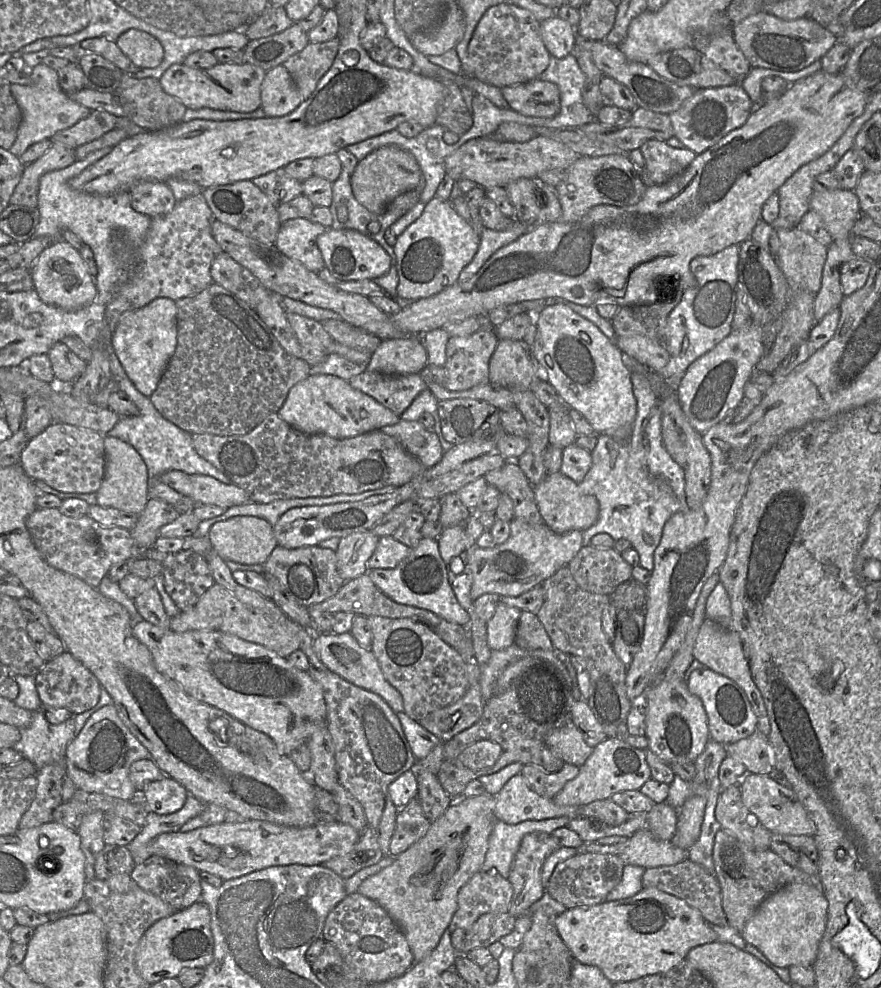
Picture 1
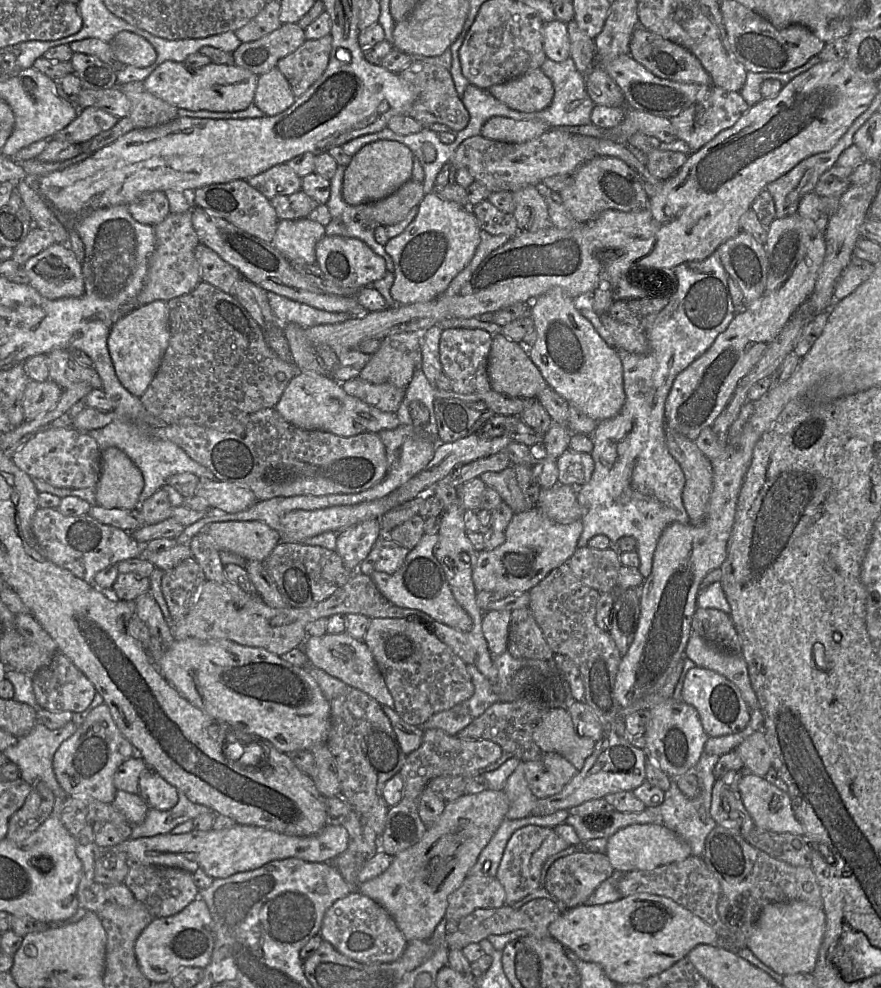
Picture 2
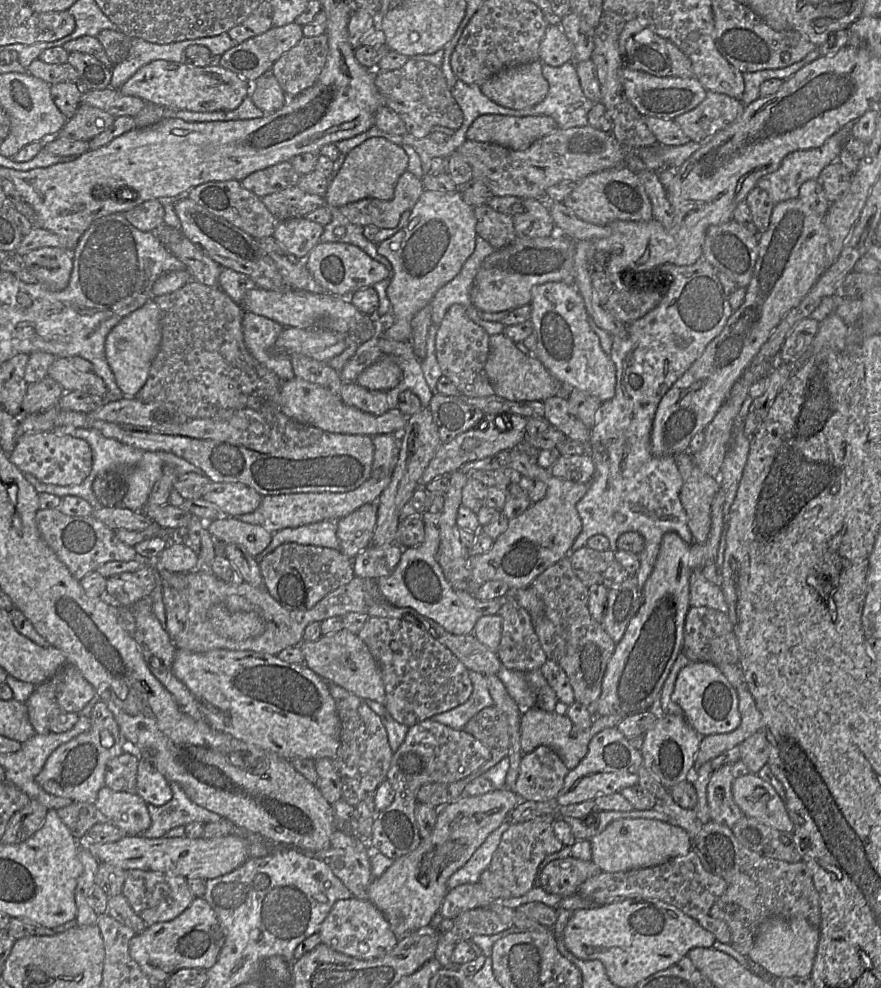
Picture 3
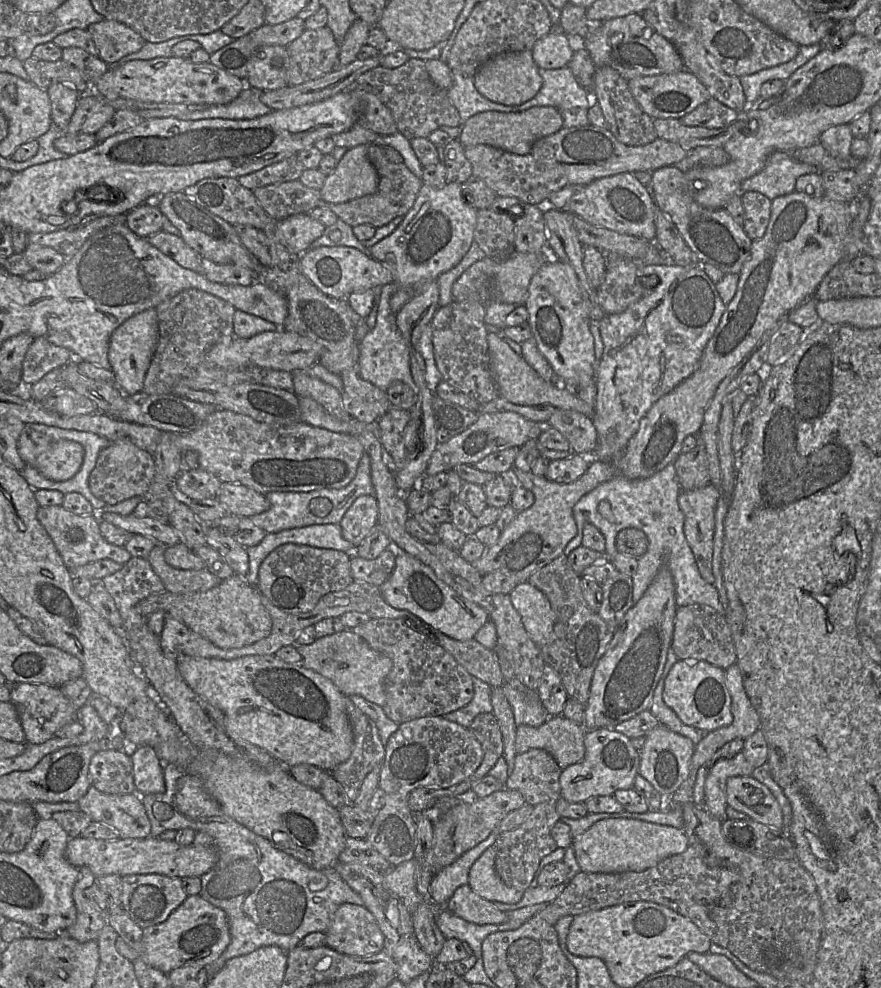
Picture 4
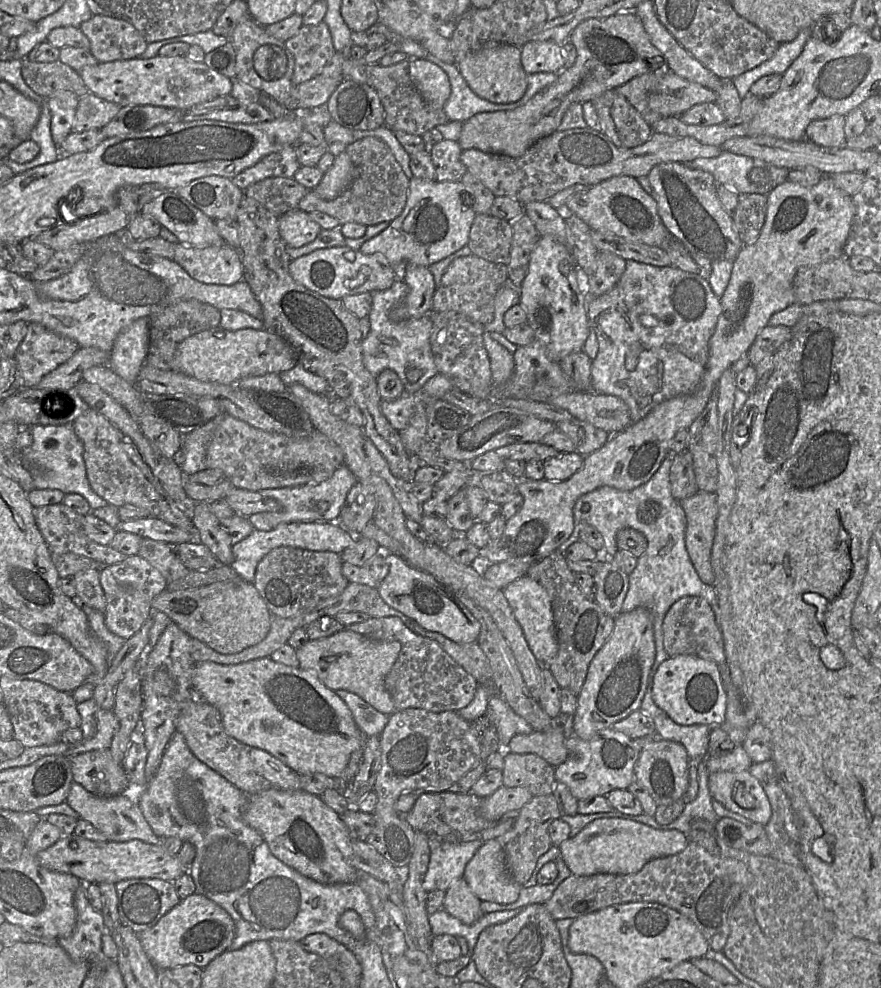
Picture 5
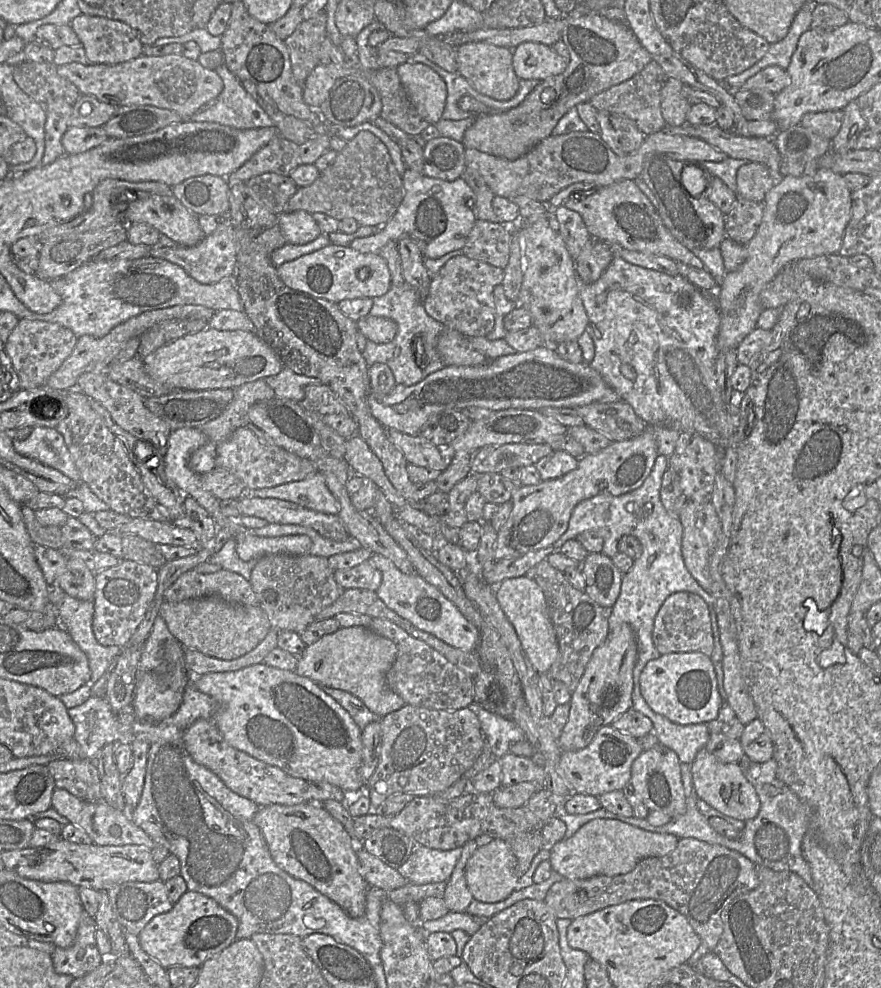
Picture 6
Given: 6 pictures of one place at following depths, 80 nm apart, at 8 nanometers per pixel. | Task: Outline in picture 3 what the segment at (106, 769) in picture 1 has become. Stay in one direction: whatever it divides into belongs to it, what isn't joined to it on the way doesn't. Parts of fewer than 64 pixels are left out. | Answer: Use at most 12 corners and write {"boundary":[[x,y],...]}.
{"boundary":[[103,701],[90,728],[36,777],[47,793],[94,804],[107,764],[126,751]]}

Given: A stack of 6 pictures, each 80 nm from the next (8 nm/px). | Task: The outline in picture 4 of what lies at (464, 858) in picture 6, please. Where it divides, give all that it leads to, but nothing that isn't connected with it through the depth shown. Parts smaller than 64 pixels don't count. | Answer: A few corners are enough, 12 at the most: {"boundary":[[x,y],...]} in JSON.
{"boundary":[[468,884],[444,909],[475,925],[503,924],[506,912]]}

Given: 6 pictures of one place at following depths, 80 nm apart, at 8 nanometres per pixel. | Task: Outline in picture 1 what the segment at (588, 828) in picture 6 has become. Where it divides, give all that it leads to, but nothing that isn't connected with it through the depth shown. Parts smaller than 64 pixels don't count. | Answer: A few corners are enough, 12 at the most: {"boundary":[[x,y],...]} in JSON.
{"boundary":[[643,828],[626,839],[626,865],[675,865],[687,851]]}

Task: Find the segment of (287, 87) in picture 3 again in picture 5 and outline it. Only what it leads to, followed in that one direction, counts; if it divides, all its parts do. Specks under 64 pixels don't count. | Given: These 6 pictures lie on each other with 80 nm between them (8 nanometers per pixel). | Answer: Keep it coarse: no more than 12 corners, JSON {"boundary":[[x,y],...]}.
{"boundary":[[325,21],[285,42],[292,82],[321,74],[337,52]]}

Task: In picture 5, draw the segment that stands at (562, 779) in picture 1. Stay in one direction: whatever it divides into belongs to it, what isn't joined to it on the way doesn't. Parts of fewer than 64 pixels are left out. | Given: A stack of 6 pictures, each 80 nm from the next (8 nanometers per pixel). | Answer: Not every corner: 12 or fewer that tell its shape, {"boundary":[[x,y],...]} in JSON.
{"boundary":[[533,753],[504,755],[503,786],[552,794],[555,767]]}

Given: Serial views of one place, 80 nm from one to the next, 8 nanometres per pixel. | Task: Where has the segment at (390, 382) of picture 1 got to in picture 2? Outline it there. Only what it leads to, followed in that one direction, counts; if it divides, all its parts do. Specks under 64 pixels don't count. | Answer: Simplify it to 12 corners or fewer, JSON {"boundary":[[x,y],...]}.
{"boundary":[[359,376],[344,391],[383,412],[396,413],[406,387]]}

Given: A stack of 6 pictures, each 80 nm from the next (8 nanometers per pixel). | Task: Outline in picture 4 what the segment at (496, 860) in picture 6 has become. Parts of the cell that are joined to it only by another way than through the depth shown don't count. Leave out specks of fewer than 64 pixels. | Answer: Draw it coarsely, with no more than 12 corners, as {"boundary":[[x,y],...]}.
{"boundary":[[496,844],[469,870],[468,885],[490,902],[518,903],[523,892],[495,871]]}

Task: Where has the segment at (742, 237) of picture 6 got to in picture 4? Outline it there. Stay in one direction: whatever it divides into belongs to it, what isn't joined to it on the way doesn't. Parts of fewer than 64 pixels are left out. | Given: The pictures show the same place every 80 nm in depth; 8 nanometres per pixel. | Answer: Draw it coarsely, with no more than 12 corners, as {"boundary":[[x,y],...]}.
{"boundary":[[743,192],[743,230],[762,238],[770,219],[771,200]]}

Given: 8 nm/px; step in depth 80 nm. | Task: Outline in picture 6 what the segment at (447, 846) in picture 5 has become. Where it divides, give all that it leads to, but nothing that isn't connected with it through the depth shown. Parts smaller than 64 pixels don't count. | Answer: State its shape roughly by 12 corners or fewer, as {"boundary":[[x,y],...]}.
{"boundary":[[416,846],[397,871],[409,884],[447,882],[462,848]]}

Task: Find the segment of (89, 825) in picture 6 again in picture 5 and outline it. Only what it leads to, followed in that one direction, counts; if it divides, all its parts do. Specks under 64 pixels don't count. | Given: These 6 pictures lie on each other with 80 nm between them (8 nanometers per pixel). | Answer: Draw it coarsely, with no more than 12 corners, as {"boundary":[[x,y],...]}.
{"boundary":[[73,782],[65,802],[107,841],[160,844],[137,797]]}

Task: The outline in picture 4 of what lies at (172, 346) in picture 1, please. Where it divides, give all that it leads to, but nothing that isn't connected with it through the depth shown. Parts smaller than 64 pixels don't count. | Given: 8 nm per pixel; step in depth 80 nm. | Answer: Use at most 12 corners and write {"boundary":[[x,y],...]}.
{"boundary":[[156,308],[112,333],[108,357],[126,396],[142,392],[158,337]]}

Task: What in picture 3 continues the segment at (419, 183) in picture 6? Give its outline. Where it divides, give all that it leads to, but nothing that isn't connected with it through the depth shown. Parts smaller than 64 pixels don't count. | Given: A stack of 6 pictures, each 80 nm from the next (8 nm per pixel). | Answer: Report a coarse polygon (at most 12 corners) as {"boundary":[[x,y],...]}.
{"boundary":[[425,189],[407,225],[378,244],[392,265],[393,323],[412,318],[474,252],[474,207]]}

